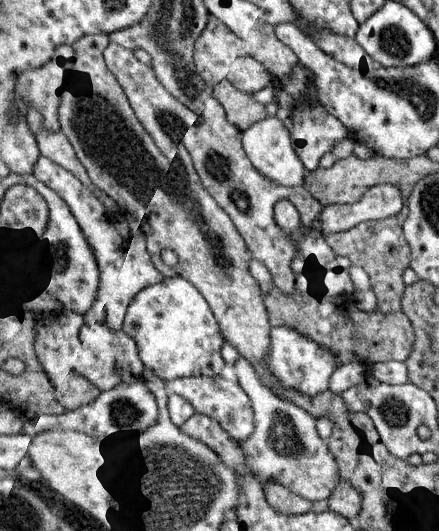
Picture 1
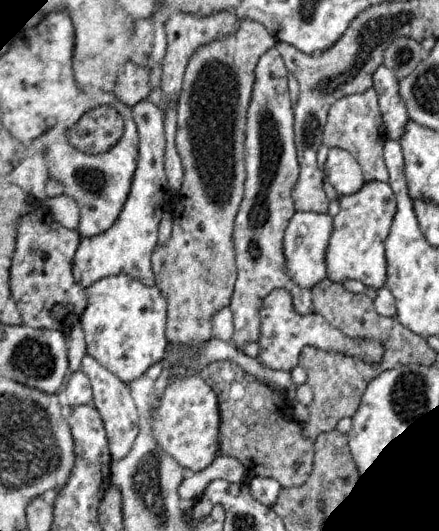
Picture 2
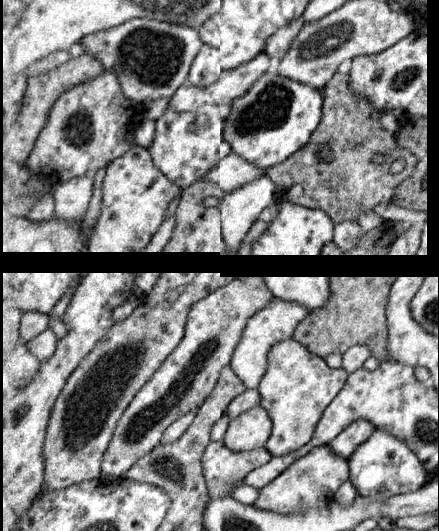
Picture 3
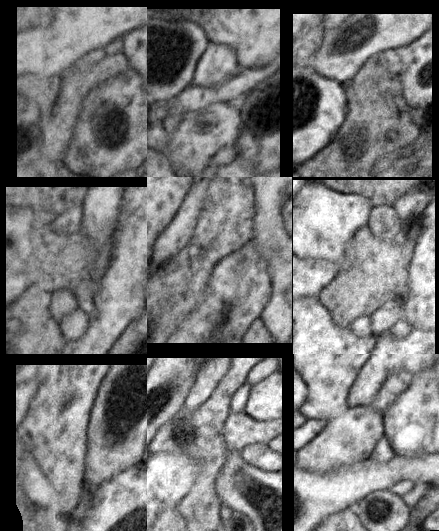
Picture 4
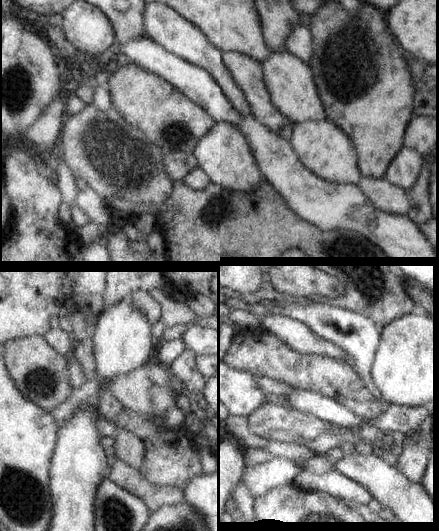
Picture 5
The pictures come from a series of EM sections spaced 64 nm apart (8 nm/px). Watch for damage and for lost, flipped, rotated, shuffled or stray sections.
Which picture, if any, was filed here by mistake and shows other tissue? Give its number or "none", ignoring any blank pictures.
5

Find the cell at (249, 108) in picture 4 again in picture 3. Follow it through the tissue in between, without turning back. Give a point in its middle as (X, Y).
(277, 116)

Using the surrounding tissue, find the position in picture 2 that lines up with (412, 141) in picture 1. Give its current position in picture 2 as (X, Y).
(426, 323)

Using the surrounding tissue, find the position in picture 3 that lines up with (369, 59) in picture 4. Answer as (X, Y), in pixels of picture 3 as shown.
(343, 64)

